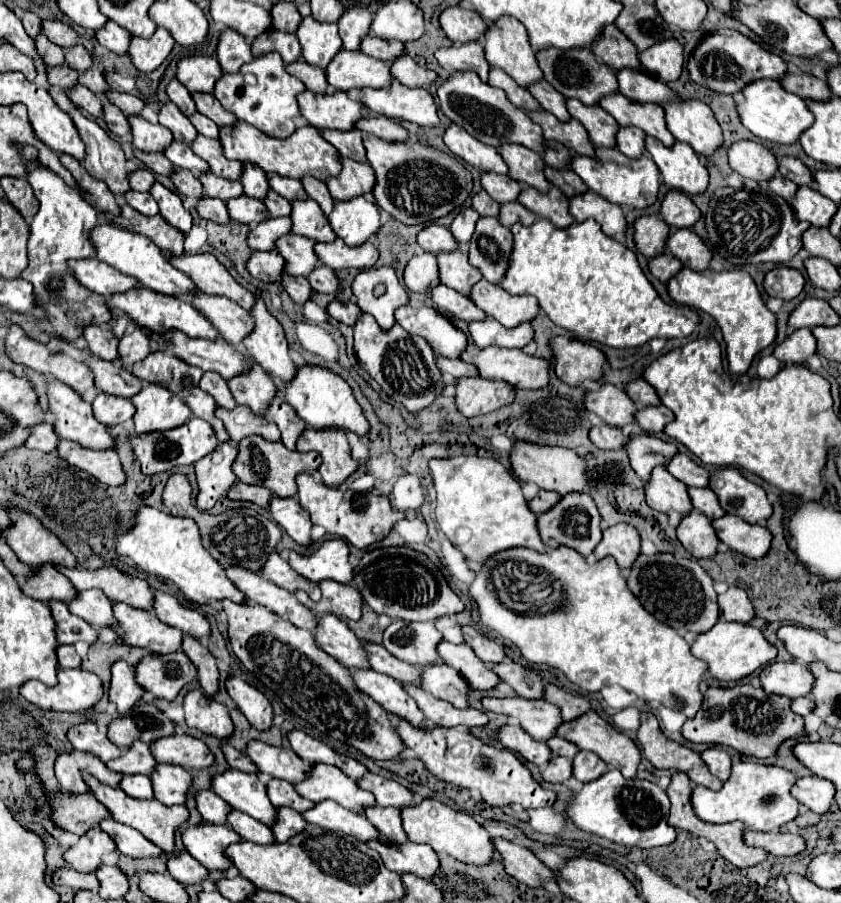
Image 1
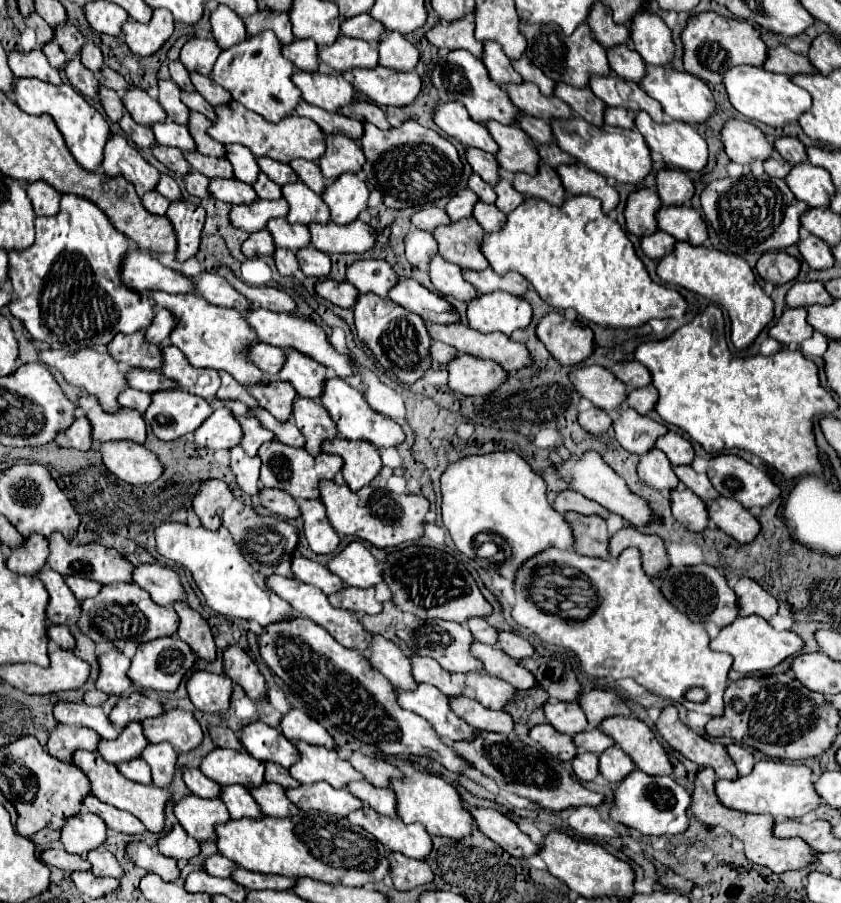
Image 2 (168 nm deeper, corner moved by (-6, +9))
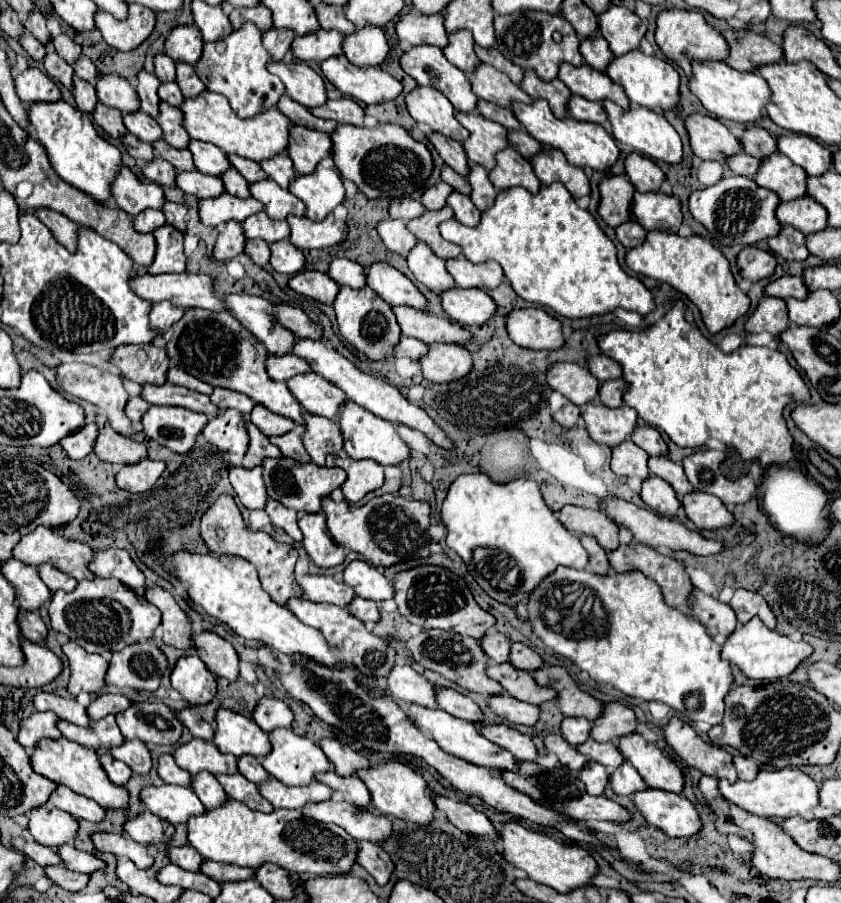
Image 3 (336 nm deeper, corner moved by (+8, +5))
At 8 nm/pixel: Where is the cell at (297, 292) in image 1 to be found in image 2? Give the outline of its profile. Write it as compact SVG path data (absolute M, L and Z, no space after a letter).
M277 248L275 254L273 254L273 258L275 258L277 270L279 270L281 276L293 276L293 274L297 274L301 270L299 268L299 260L297 260L295 252L291 252L291 250Z

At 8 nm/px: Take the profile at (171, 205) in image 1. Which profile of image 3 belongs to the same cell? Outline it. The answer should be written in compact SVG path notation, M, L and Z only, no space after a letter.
M163 226L161 230L153 232L157 242L155 262L149 266L149 274L165 274L165 272L183 272L185 270L185 252L183 252L183 238L173 230L173 226Z

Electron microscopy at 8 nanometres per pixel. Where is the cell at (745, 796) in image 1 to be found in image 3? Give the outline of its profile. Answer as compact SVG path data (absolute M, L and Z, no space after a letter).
M783 768L783 770L761 770L759 776L753 782L727 782L719 780L719 790L721 794L741 806L743 810L763 816L763 818L791 818L791 816L803 816L803 818L815 818L813 810L819 804L819 784L809 778L805 772L799 768Z

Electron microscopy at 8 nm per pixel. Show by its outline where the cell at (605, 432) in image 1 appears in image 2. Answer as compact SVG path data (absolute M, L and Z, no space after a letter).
M589 408L587 412L579 414L579 424L589 434L603 434L613 426L613 418L601 408Z

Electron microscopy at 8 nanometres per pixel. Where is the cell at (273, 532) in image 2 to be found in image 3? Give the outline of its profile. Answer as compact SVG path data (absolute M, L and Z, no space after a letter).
M247 524L225 526L223 534L217 536L217 542L205 542L205 544L215 554L231 554L231 556L239 556L239 558L245 558L247 562L251 562L259 572L259 580L261 580L265 592L279 606L287 606L287 602L291 598L303 596L303 590L297 584L295 574L293 574L293 568L295 568L295 562L297 562L297 550L291 544L275 542L267 532L261 532L261 530L253 532Z

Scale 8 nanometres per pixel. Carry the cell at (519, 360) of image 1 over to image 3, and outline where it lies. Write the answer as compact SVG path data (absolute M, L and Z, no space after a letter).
M395 306L393 308L397 316L397 324L401 326L401 334L419 338L421 342L457 342L463 344L471 338L467 330L463 330L459 324L451 322L449 318L435 316L431 312L421 312L411 306Z

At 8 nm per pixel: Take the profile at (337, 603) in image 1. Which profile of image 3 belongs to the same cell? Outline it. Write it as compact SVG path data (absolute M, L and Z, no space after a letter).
M355 598L351 604L349 604L349 612L355 614L357 618L361 618L363 622L373 622L377 624L381 620L381 614L377 610L377 602L373 600L365 600L365 598Z

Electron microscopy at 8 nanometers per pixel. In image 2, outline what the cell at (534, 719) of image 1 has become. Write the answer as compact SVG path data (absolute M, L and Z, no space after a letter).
M549 700L543 704L543 712L545 712L545 720L557 732L563 732L567 736L575 736L575 734L583 732L583 728L587 728L587 718L585 718L581 706L577 706L577 702Z

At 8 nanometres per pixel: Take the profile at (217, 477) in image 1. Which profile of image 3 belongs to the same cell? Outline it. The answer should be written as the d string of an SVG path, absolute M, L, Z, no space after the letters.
M241 466L229 470L231 486L247 510L263 510L267 504L267 486L261 468L245 470Z

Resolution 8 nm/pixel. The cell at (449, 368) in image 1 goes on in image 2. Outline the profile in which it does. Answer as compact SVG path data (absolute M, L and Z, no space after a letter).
M433 342L431 346L431 358L441 364L449 364L457 356L457 350L453 346L447 346L443 342Z

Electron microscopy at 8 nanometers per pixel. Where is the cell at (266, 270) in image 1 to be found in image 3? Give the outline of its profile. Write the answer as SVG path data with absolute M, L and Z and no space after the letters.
M235 220L225 222L223 230L217 236L213 256L217 260L229 260L229 258L235 258L237 254L241 254L243 250L245 250L245 236L241 234L241 224Z

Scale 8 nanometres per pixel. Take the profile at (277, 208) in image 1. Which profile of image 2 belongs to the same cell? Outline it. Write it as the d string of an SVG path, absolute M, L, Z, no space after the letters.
M259 174L257 182L253 184L255 192L259 198L265 198L265 200L281 200L283 198L283 192L281 192L281 186L277 186L271 178L267 178L267 174Z

